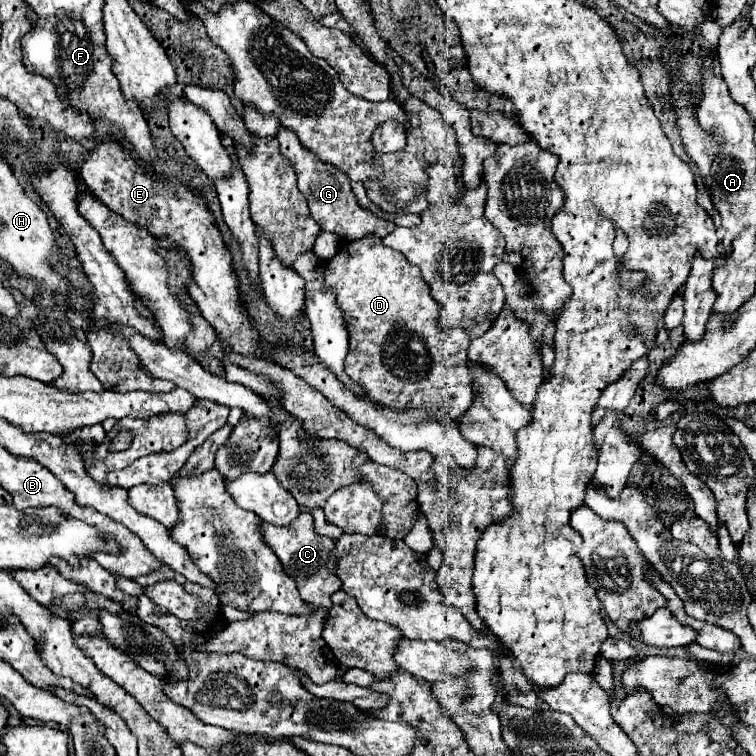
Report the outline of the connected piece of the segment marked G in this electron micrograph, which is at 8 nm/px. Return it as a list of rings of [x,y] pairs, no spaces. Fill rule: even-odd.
[[[280,127],[276,137],[280,141],[280,151],[294,165],[294,171],[298,175],[298,189],[306,195],[310,215],[320,225],[322,231],[330,231],[330,233],[342,237],[344,241],[356,241],[368,233],[376,233],[378,237],[386,237],[388,233],[392,233],[396,229],[394,223],[390,223],[390,221],[374,215],[372,211],[360,207],[354,193],[352,193],[348,175],[342,173],[340,169],[330,167],[328,163],[320,161],[320,157],[314,155],[312,151],[304,149],[300,139],[288,127]]]

